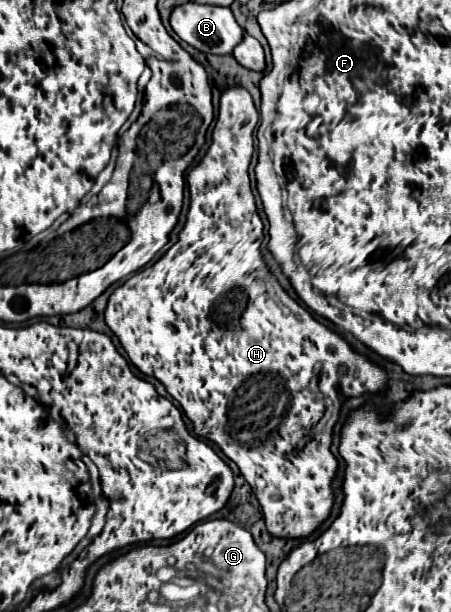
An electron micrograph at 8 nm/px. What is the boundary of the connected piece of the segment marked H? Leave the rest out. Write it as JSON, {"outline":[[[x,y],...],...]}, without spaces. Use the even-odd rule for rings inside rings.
{"outline":[[[228,87],[222,91],[220,95],[220,109],[218,109],[218,121],[216,127],[212,131],[212,143],[204,155],[204,159],[190,169],[188,173],[188,189],[190,189],[190,209],[186,215],[186,223],[178,235],[178,241],[152,265],[142,269],[140,273],[136,273],[134,277],[130,277],[124,285],[116,287],[114,293],[108,299],[106,311],[104,311],[104,319],[106,325],[112,329],[112,333],[118,337],[120,345],[124,347],[124,351],[128,353],[128,359],[132,361],[132,365],[148,375],[148,377],[156,377],[166,391],[172,395],[172,399],[176,399],[182,407],[182,411],[186,413],[186,417],[192,421],[194,425],[194,433],[198,437],[206,437],[212,443],[216,443],[222,453],[232,459],[242,477],[250,483],[256,499],[262,505],[262,513],[264,513],[264,521],[268,531],[274,537],[284,537],[284,539],[306,539],[310,537],[332,513],[332,505],[334,505],[334,489],[332,489],[332,481],[336,477],[338,471],[338,459],[332,455],[330,451],[330,433],[312,433],[312,429],[318,425],[318,421],[324,417],[326,413],[326,399],[342,405],[346,399],[350,397],[362,397],[362,395],[386,395],[388,391],[388,373],[384,367],[376,365],[374,361],[370,361],[368,357],[356,353],[352,349],[352,345],[340,337],[338,333],[334,333],[332,329],[328,329],[326,325],[322,325],[320,321],[314,319],[314,315],[304,309],[302,305],[298,305],[284,289],[282,285],[276,281],[276,277],[270,273],[270,269],[266,267],[262,253],[260,253],[260,245],[264,239],[262,233],[262,221],[256,213],[256,203],[254,203],[254,195],[250,189],[250,177],[248,177],[248,165],[254,153],[254,127],[258,123],[258,111],[254,107],[254,101],[250,97],[250,93],[244,87]],[[340,369],[346,369],[344,373],[340,373]],[[248,435],[254,435],[256,441],[242,441]]]}

